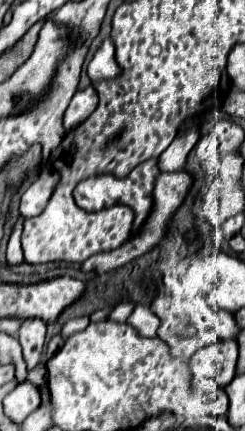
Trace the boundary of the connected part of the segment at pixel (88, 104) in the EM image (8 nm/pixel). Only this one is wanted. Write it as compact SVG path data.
M90 91L90 93L76 93L64 113L64 129L72 131L74 127L78 127L98 105L98 93Z

